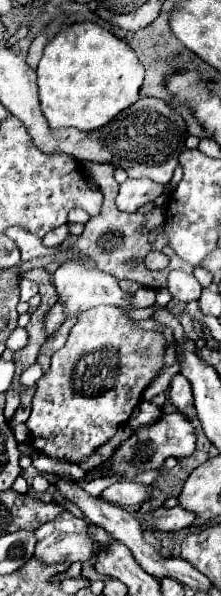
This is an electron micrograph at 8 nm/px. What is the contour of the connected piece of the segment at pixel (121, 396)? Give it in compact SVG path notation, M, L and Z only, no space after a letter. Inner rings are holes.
M97 306L83 312L67 344L51 356L49 372L37 382L31 416L25 422L33 448L75 464L91 456L97 446L115 434L119 424L129 420L143 390L161 372L165 348L167 342L161 332L133 328L131 318L115 306Z

